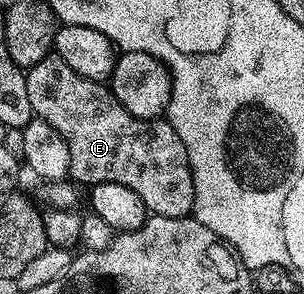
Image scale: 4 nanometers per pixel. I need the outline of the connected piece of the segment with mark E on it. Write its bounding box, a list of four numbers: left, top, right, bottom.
[25,53,195,219]

